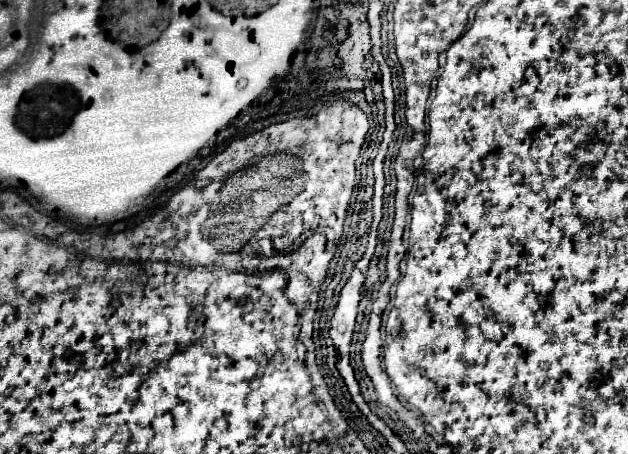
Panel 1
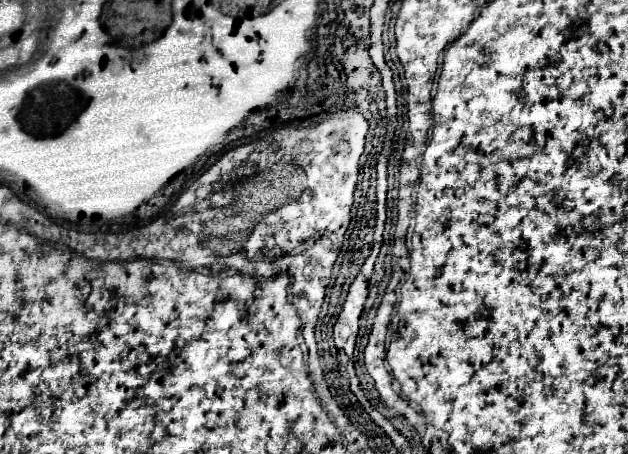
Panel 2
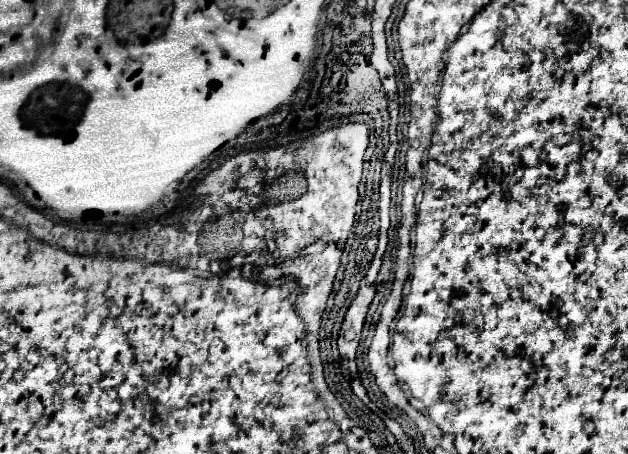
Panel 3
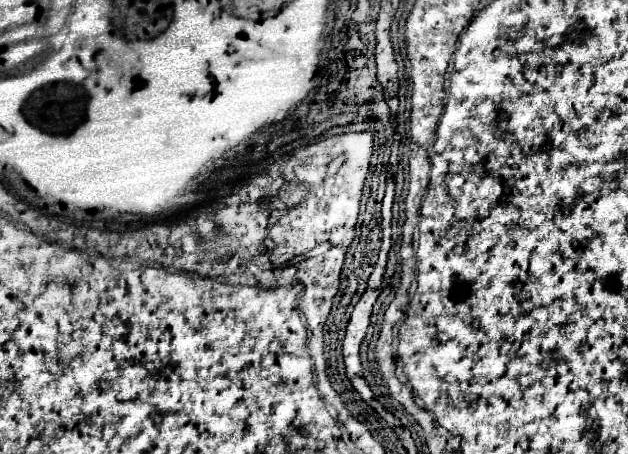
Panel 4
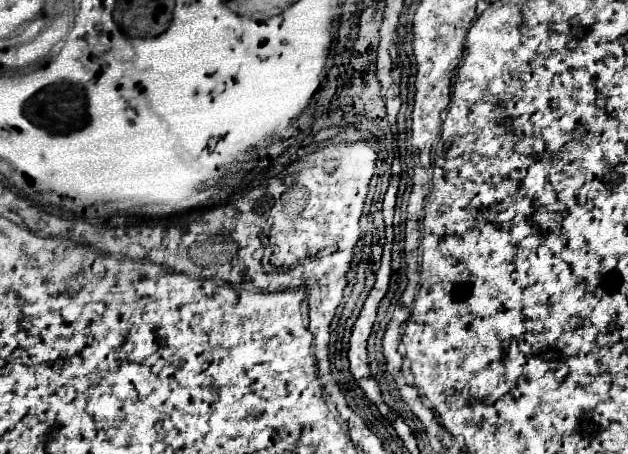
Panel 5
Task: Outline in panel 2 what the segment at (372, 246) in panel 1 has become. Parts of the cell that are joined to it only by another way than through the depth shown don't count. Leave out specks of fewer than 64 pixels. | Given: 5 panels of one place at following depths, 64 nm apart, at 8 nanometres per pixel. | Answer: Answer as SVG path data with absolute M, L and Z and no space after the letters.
M376 234L372 254L364 262L358 278L352 282L348 298L346 298L346 302L342 306L342 314L340 314L340 318L338 318L336 326L334 326L336 348L344 350L350 358L354 354L354 344L356 344L356 338L358 338L358 322L360 322L360 314L362 314L366 298L368 298L368 280L370 280L370 276L374 272L374 262L376 262L376 256L380 252L380 246L382 246L382 236Z

